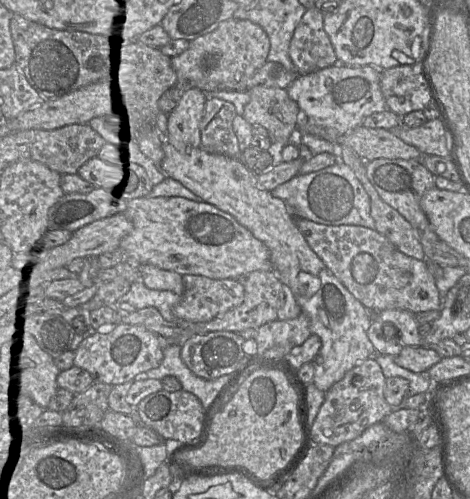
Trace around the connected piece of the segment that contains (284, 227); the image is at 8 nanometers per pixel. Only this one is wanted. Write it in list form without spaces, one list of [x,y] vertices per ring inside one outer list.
[[[166,139],[162,149],[164,158],[160,170],[165,177],[179,181],[202,201],[232,215],[268,248],[273,271],[296,295],[302,312],[310,319],[311,333],[322,341],[313,360],[313,384],[319,390],[328,391],[355,365],[368,358],[375,359],[375,348],[368,338],[369,311],[310,248],[285,201],[260,188],[257,174],[237,158],[208,153],[200,147],[182,153]]]

